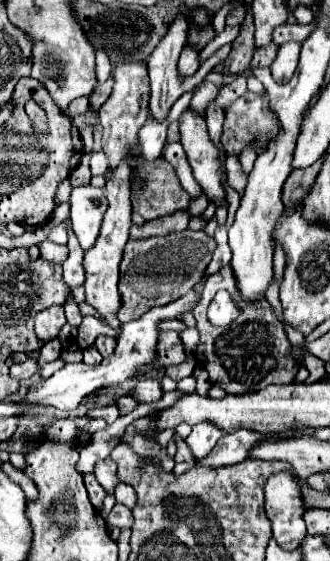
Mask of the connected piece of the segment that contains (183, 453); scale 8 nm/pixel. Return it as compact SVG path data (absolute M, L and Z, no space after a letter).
M178 434L174 436L174 440L176 440L176 446L178 446L178 452L176 452L176 464L180 464L180 462L194 462L196 458L192 458L192 452L188 452L188 444L184 442L184 438L180 438Z

